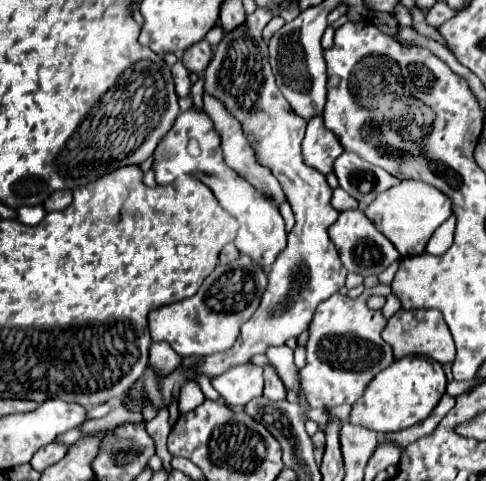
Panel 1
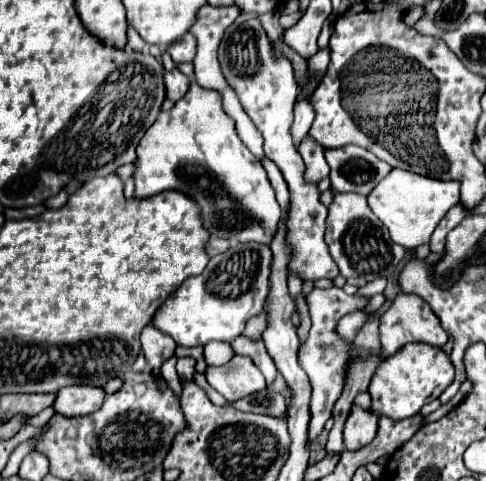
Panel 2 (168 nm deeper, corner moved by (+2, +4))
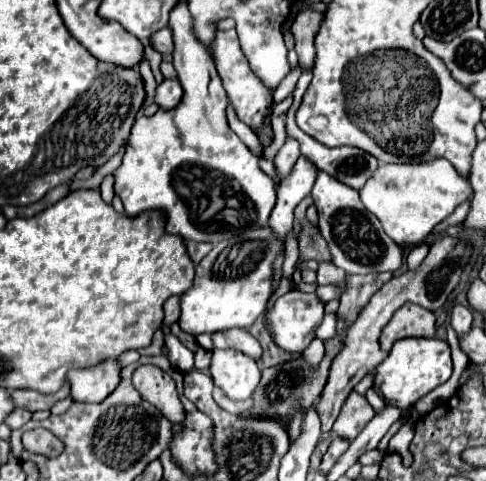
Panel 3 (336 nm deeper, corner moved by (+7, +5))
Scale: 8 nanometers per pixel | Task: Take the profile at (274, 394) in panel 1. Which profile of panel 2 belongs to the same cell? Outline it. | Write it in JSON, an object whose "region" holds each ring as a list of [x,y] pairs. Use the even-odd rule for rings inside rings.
{"region":[[[240,336],[238,340],[234,340],[232,346],[234,346],[234,350],[238,350],[238,354],[246,354],[246,356],[252,358],[252,362],[254,362],[254,364],[258,366],[258,370],[264,374],[268,386],[274,382],[278,370],[276,370],[274,362],[272,362],[270,354],[266,352],[262,340],[260,340],[260,342],[252,342],[252,340],[246,340],[244,336]]]}

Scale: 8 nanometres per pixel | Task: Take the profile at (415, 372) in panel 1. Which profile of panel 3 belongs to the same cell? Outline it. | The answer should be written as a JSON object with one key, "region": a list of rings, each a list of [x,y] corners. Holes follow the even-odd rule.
{"region":[[[409,337],[401,339],[393,345],[387,359],[377,367],[375,385],[379,395],[387,401],[397,405],[399,409],[413,407],[421,397],[425,397],[429,391],[439,387],[451,377],[453,363],[451,363],[451,349],[441,339],[425,339],[425,337]]]}

